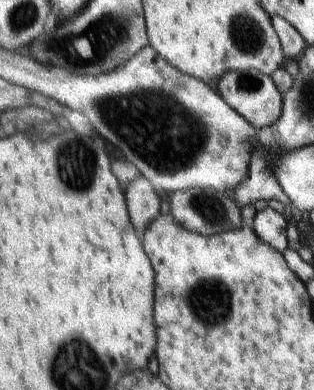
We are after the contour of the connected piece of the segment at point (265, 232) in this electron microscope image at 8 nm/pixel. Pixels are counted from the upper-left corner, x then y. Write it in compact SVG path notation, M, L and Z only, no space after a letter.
M268 206L256 212L251 224L260 241L264 241L281 254L288 249L286 230L289 224L281 213Z

